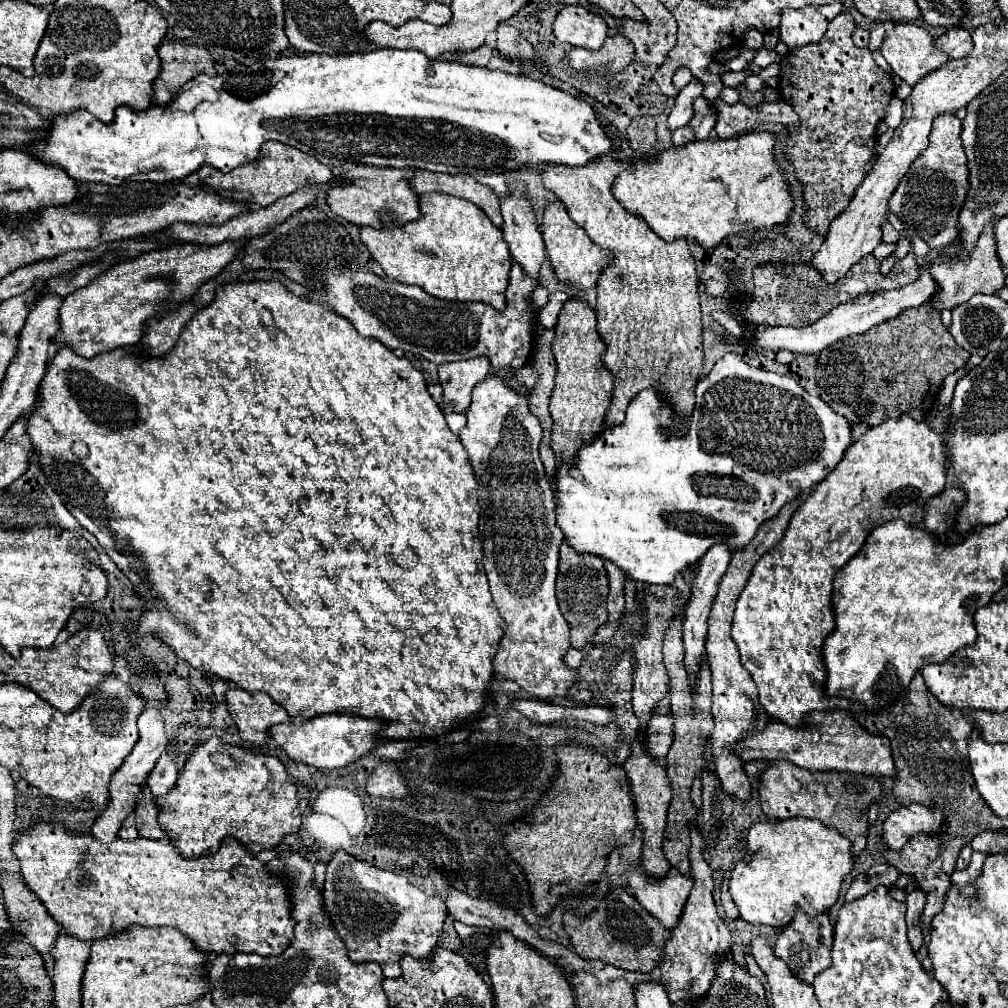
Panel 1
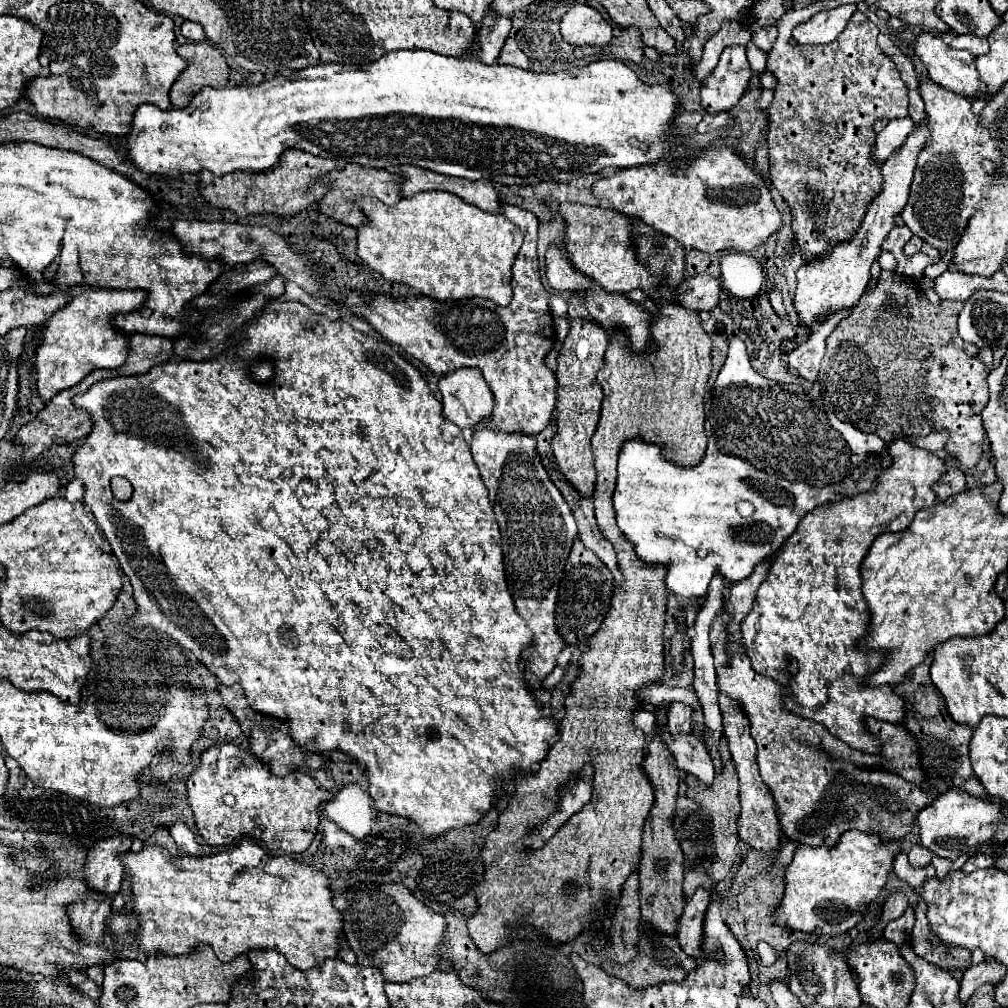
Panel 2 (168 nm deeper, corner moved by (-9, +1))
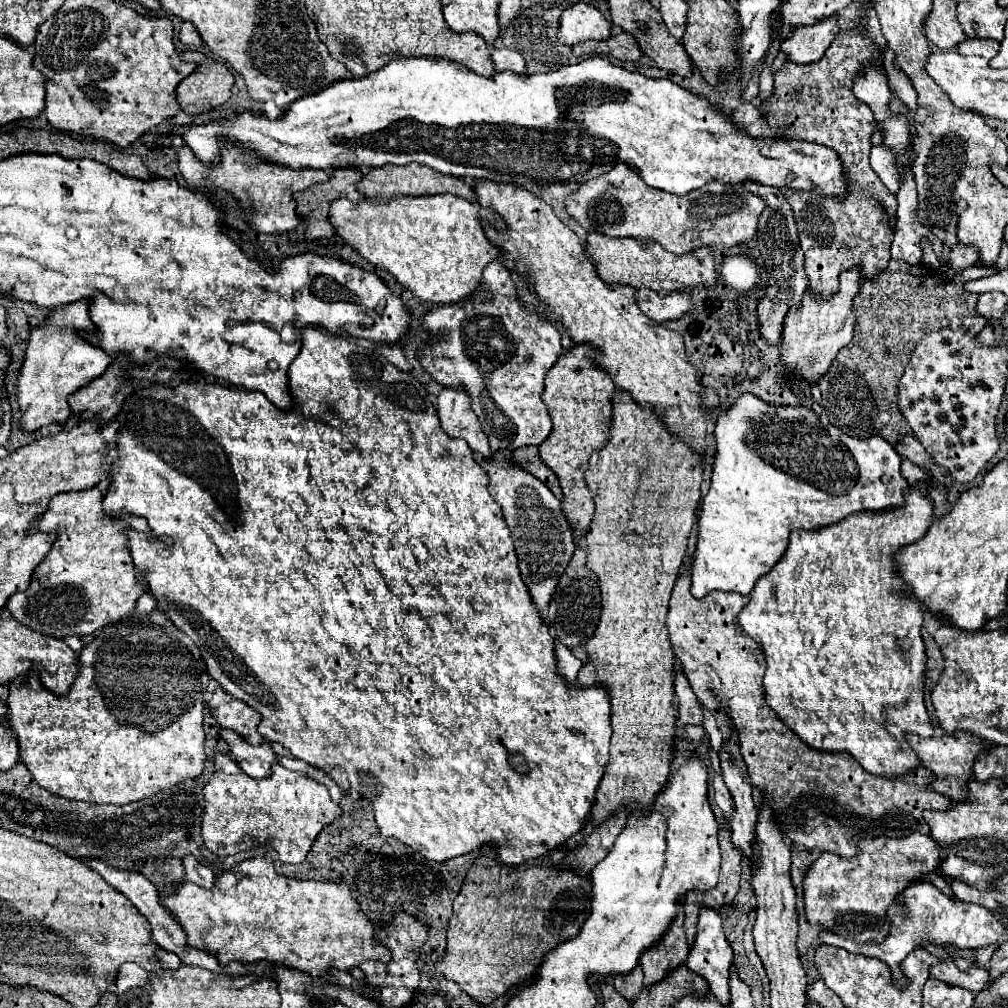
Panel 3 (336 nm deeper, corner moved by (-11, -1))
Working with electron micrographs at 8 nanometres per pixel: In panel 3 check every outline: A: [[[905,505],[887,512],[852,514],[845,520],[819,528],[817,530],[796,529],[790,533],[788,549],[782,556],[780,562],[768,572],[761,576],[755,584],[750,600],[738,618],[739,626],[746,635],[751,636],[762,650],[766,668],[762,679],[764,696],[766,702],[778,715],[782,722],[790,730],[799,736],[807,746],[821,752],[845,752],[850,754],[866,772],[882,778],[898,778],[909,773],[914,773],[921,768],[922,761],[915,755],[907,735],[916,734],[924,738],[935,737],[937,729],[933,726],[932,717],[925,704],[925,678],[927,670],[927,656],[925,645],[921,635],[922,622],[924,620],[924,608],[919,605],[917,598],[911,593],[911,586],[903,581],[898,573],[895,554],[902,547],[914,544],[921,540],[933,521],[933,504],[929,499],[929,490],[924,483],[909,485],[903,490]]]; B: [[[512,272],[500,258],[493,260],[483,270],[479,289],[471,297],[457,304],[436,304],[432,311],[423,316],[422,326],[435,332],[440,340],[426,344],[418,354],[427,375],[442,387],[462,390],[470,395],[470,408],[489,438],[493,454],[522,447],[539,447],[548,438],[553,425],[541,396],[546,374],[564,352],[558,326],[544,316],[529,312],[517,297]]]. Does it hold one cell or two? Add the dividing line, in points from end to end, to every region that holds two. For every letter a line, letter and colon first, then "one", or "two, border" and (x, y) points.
A: one
B: one

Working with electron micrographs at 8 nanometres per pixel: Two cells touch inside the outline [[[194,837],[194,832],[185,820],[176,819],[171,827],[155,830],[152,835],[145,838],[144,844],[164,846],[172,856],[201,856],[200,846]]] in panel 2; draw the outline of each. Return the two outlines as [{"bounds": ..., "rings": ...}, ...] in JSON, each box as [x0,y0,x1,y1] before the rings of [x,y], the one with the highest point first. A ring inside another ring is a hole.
[{"bounds":[167,819,201,856],"rings":[[[176,819],[167,830],[172,839],[176,841],[179,855],[201,856],[200,846],[194,838],[194,832],[185,823],[185,820]]]},{"bounds":[144,827,179,856],"rings":[[[165,827],[155,830],[152,835],[145,838],[144,842],[145,845],[164,846],[172,856],[179,855],[176,841],[172,839],[170,832]]]}]

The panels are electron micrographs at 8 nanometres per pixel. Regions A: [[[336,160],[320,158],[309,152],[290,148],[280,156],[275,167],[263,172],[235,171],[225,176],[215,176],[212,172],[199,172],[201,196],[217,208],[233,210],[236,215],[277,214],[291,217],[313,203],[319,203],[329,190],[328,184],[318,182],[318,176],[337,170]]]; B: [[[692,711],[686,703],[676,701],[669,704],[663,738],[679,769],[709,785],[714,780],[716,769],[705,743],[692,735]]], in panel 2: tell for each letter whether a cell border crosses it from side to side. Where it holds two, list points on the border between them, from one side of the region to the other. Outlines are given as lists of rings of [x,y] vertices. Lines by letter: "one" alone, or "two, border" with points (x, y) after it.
A: one
B: two, border (666, 728), (674, 735), (691, 733)

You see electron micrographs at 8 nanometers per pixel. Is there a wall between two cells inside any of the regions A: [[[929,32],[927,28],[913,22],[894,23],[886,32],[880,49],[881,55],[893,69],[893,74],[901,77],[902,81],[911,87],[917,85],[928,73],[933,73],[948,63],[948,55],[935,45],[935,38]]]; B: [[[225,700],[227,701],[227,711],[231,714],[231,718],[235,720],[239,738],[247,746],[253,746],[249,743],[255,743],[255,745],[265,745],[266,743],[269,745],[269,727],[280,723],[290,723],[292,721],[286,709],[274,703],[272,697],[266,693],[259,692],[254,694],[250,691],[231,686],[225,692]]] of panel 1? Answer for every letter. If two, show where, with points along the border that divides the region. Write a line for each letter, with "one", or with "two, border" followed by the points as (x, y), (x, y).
A: one
B: one

